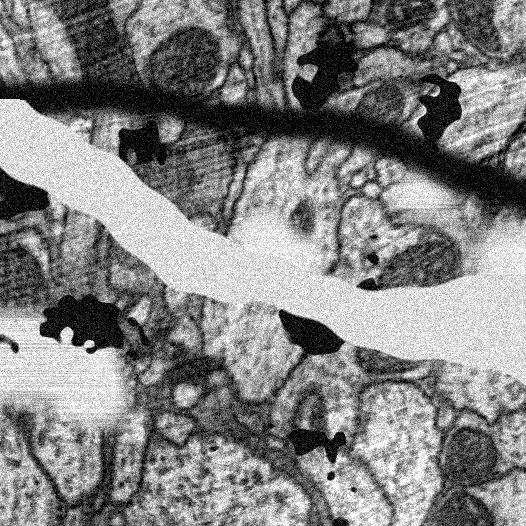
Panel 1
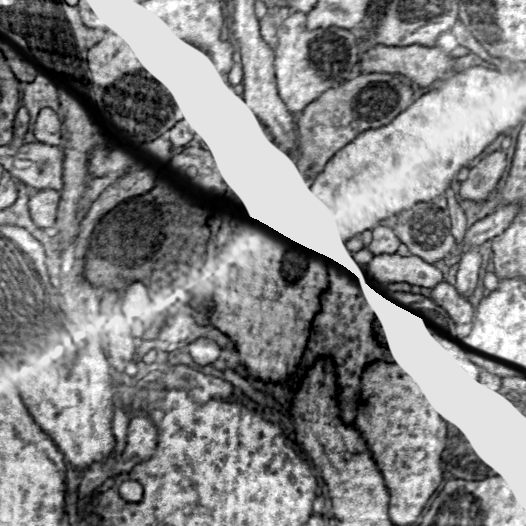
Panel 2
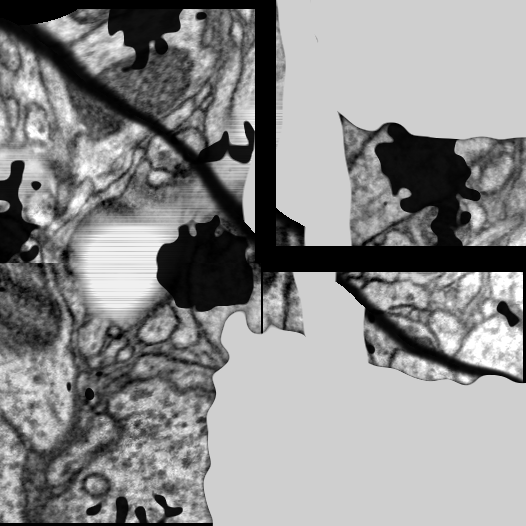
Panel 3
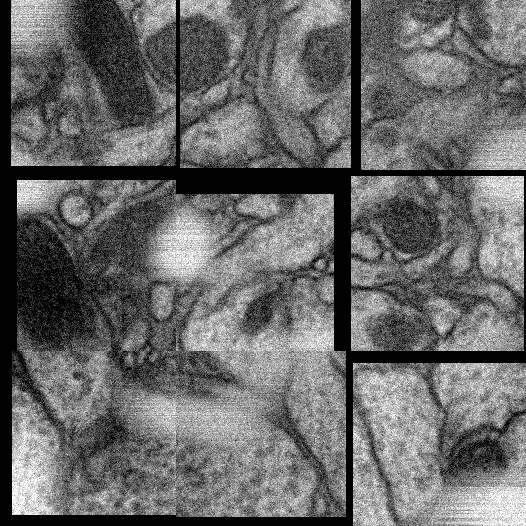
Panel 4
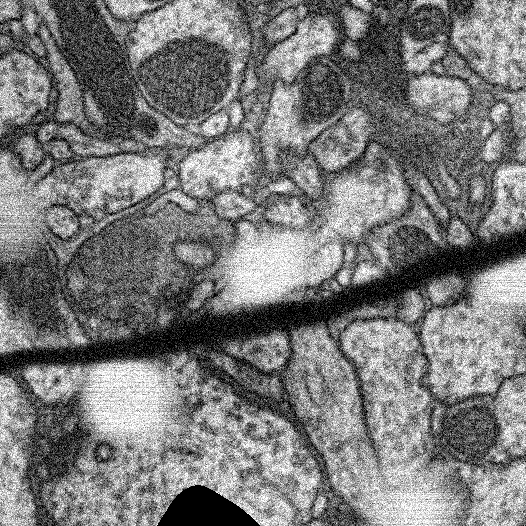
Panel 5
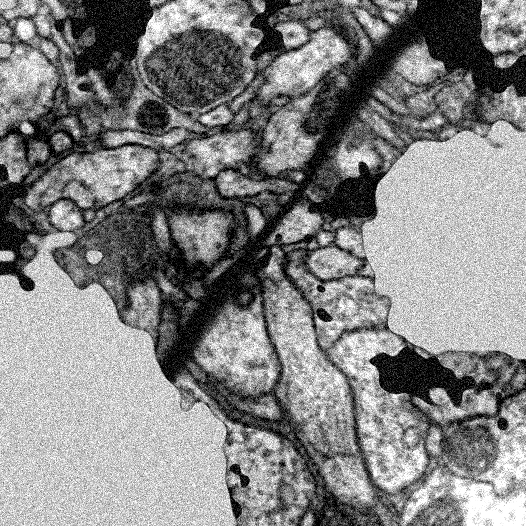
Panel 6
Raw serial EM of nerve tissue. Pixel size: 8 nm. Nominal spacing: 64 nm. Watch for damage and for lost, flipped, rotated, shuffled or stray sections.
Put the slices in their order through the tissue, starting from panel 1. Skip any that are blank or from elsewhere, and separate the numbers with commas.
1, 2, 3, 4, 5, 6

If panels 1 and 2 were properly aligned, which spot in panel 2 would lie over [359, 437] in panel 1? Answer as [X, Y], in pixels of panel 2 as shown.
[364, 422]

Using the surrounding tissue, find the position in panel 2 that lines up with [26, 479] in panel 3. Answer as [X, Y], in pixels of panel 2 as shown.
[60, 482]

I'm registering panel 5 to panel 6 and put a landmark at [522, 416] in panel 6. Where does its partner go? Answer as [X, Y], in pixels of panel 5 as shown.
[524, 399]

